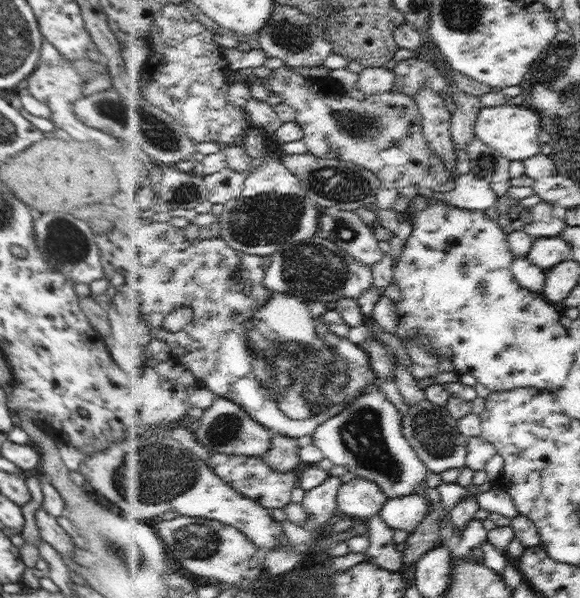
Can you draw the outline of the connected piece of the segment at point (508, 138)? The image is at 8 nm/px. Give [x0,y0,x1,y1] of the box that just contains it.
[476,103,544,161]

